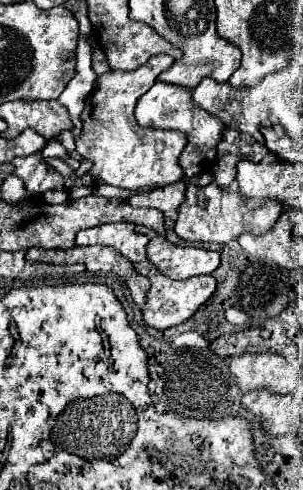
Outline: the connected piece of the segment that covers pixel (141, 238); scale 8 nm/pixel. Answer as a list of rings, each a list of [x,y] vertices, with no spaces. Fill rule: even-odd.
[[[133,222],[123,224],[103,224],[95,228],[81,230],[75,238],[77,246],[89,246],[89,244],[101,244],[111,246],[117,252],[121,252],[125,258],[129,258],[133,264],[139,260],[145,260],[145,246],[149,238],[145,234],[135,232]]]

